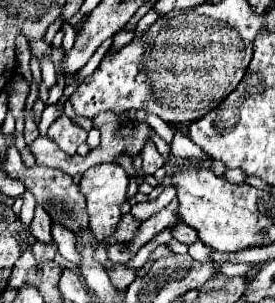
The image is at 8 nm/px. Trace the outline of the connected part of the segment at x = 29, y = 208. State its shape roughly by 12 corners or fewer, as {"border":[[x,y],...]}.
{"border":[[30,190],[22,194],[22,206],[20,218],[28,226],[34,216],[34,196]]}

